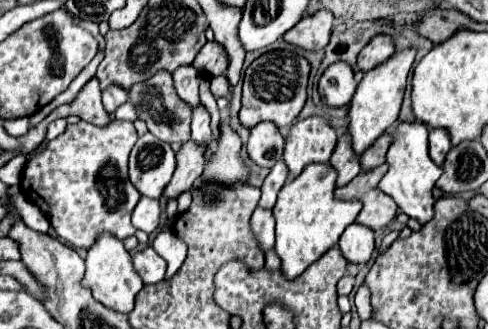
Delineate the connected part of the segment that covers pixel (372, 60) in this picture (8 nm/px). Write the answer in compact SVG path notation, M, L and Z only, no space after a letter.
M378 35L360 51L358 67L362 73L366 73L376 65L382 65L384 61L388 61L392 53L394 53L394 41L388 35Z

